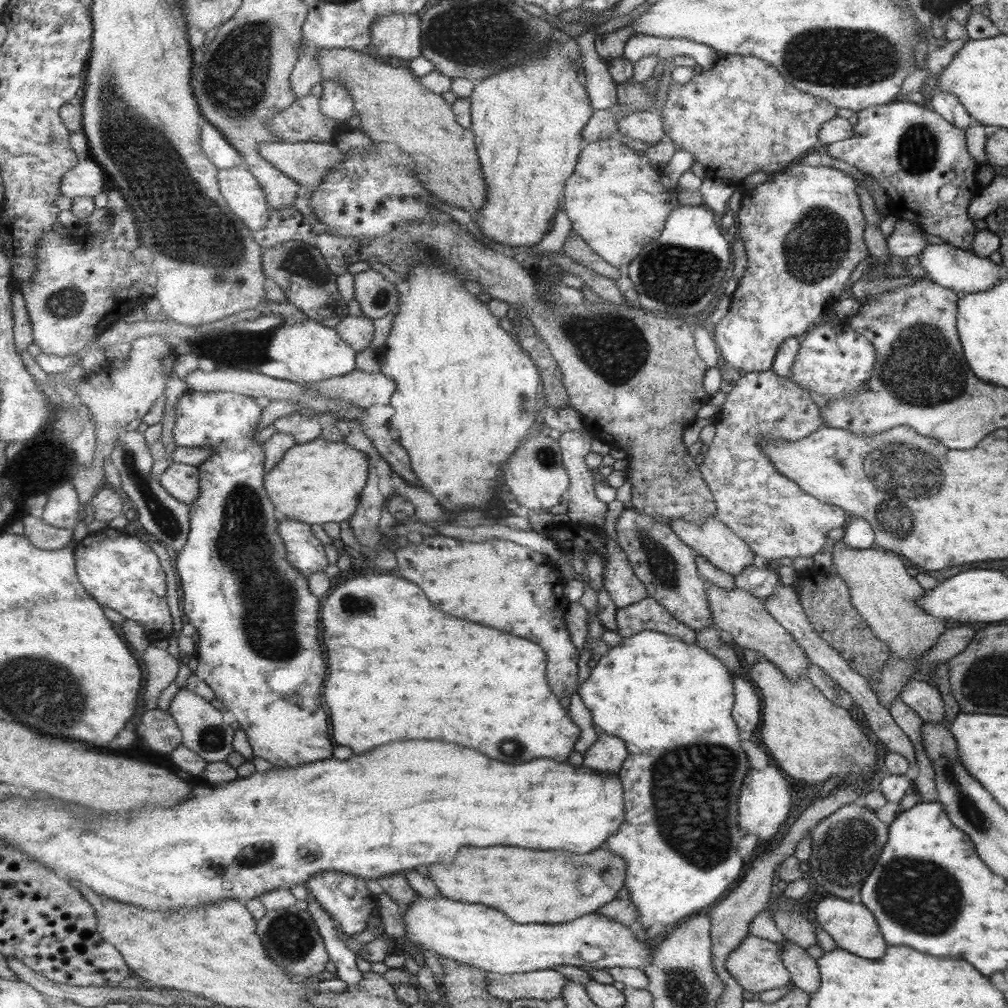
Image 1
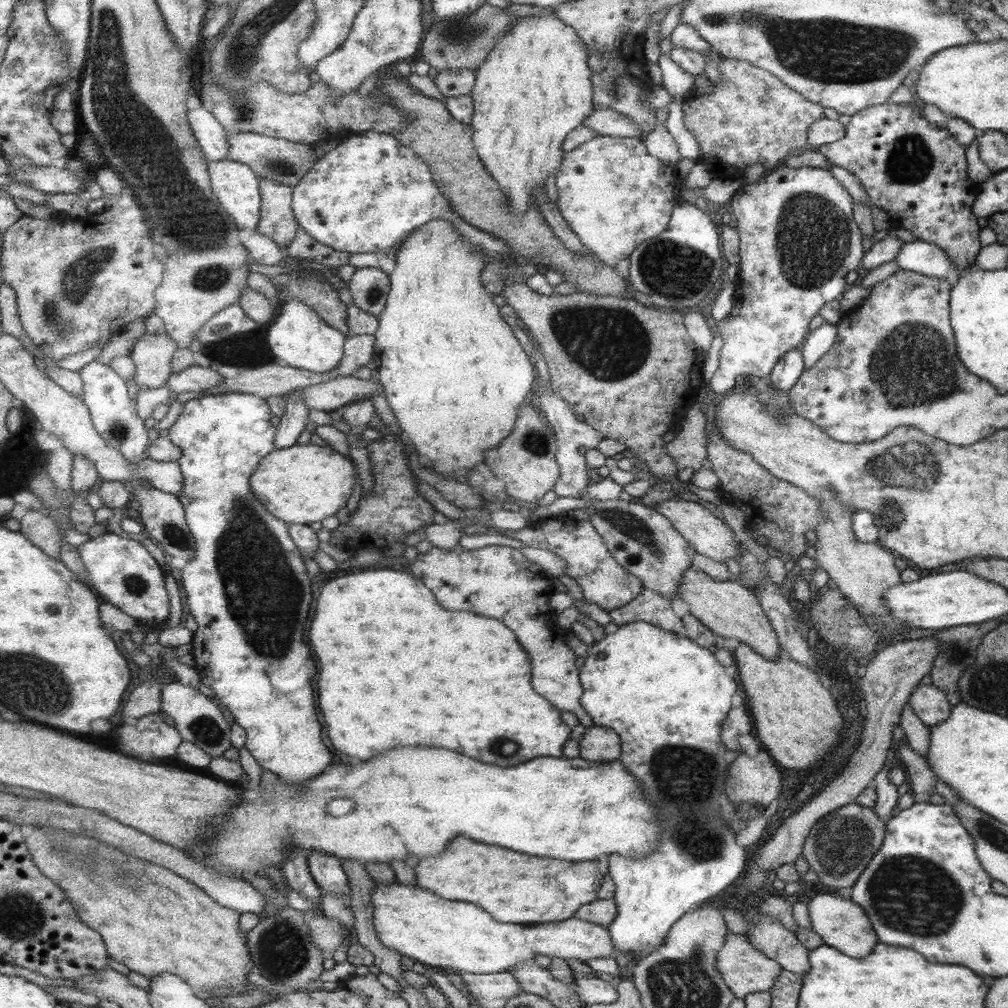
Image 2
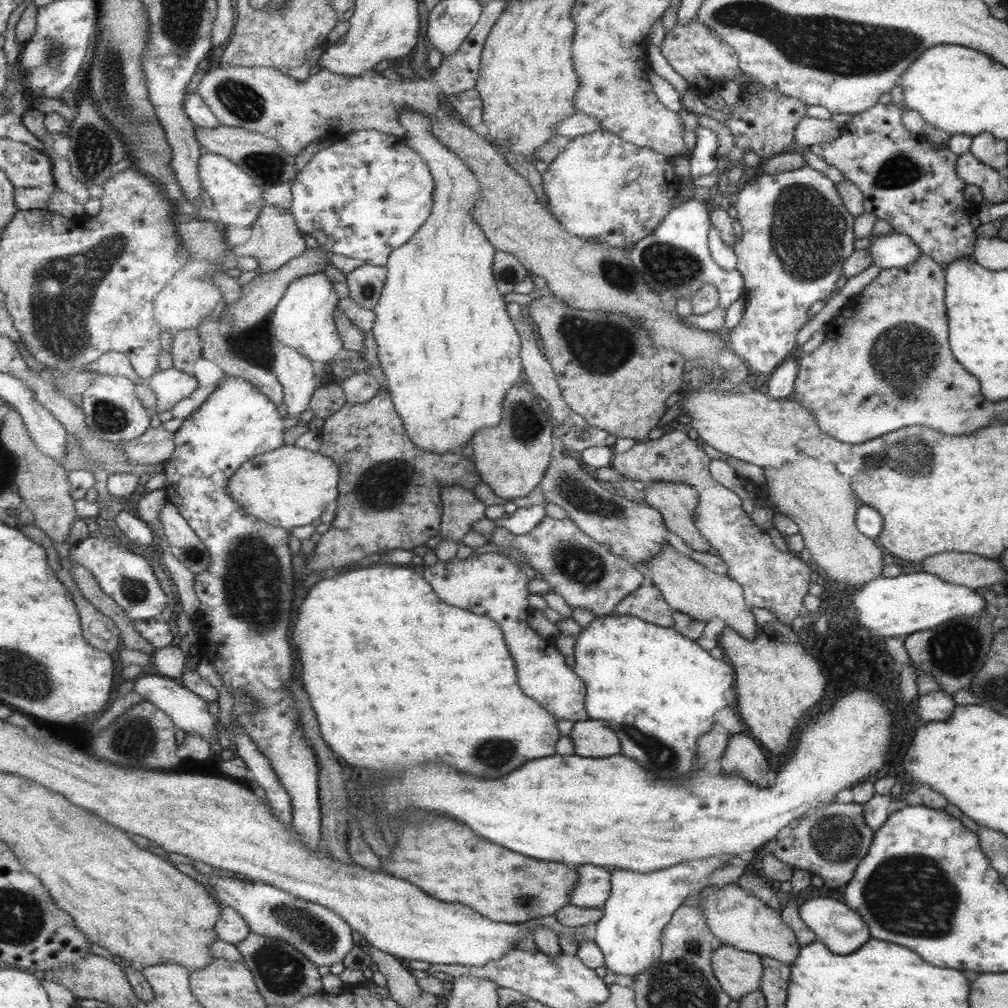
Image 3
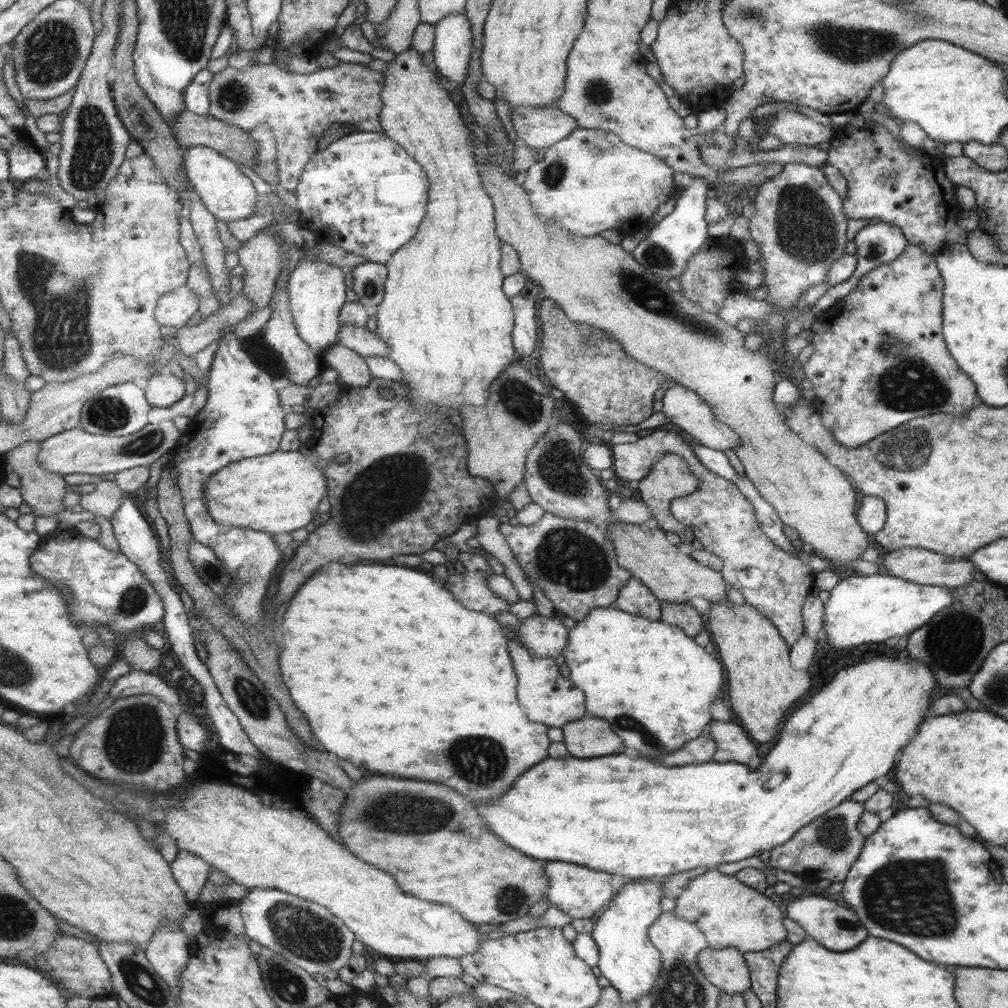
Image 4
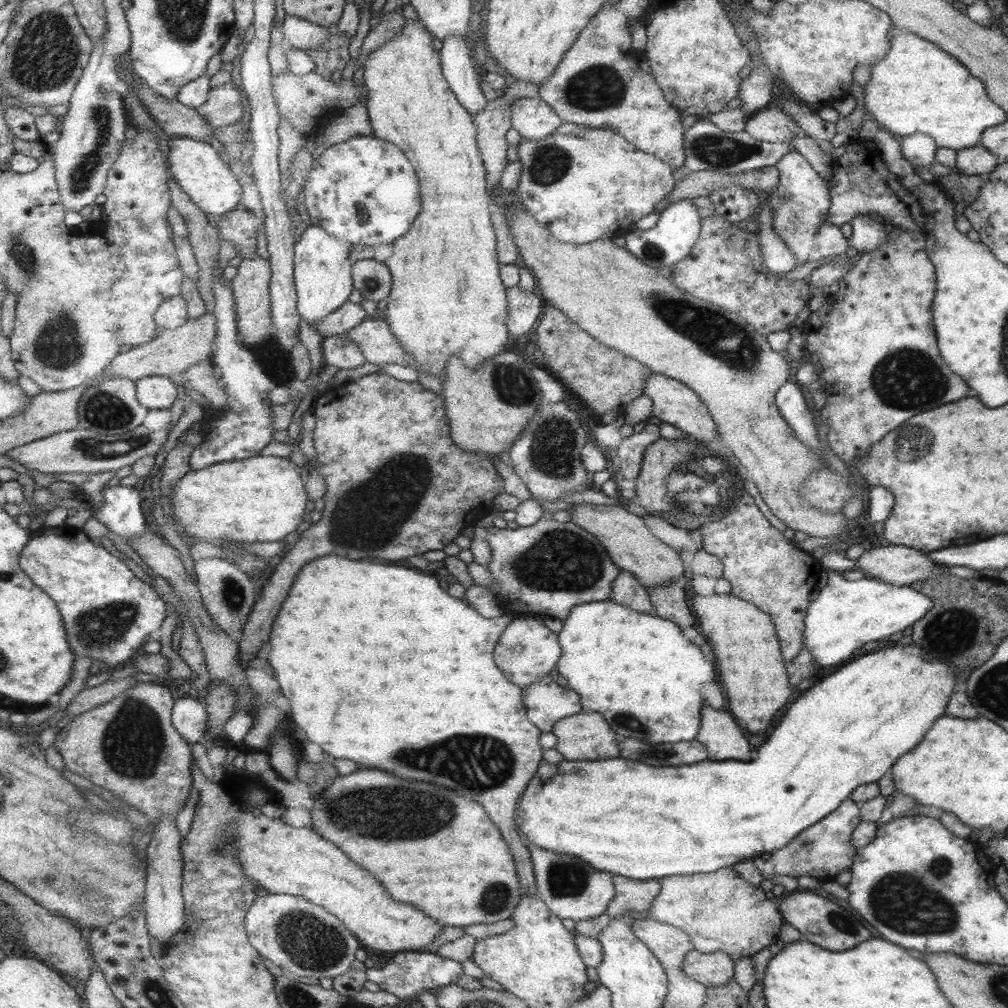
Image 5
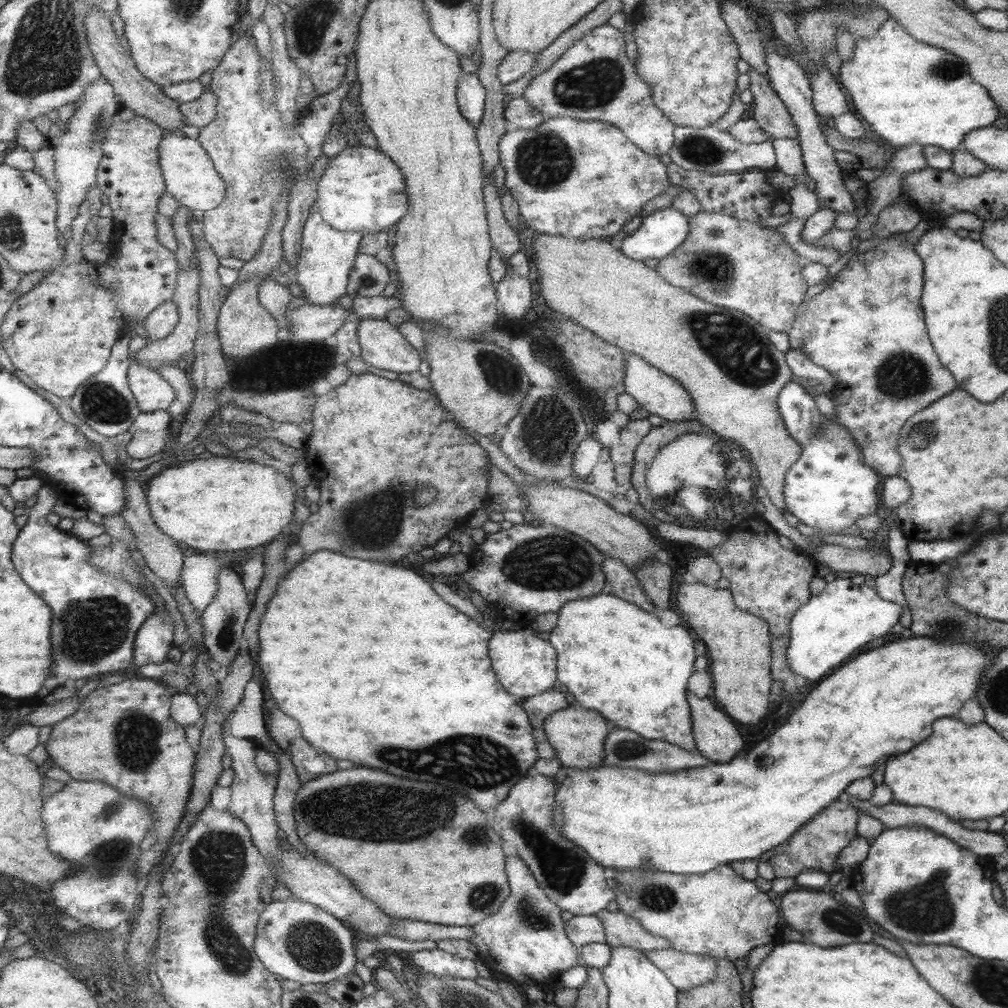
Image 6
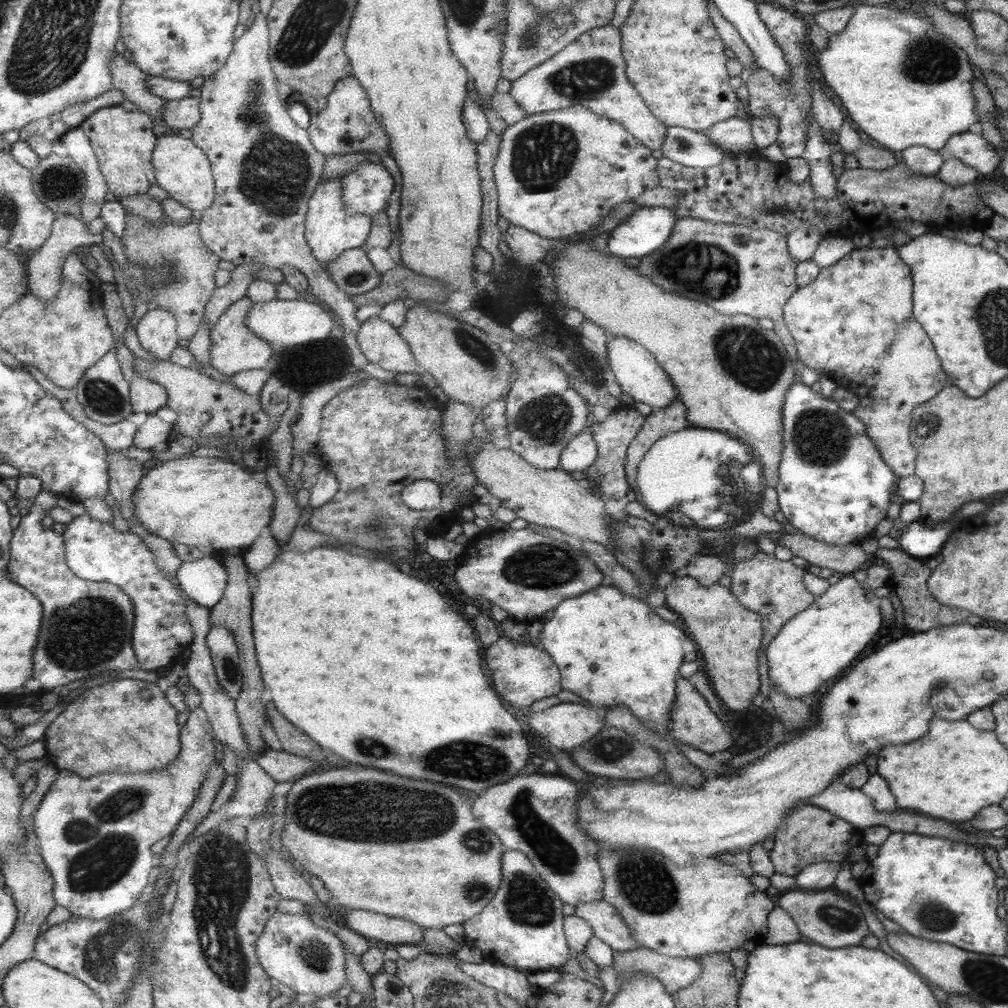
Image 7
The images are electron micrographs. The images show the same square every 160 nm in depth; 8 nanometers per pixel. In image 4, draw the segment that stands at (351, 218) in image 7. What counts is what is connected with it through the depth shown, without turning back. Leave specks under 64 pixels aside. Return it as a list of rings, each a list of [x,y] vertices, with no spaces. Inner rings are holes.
[[[303,259],[298,261],[290,274],[290,295],[295,324],[299,336],[309,344],[317,354],[322,355],[327,348],[339,342],[342,327],[342,308],[347,301],[347,284],[345,270],[327,261]]]

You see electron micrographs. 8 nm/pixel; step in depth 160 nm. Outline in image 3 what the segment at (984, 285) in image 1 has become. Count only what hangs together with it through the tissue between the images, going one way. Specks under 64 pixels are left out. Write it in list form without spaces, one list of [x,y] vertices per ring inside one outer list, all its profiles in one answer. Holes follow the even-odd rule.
[[[895,231],[872,237],[866,252],[870,264],[881,269],[904,267],[920,255],[917,245],[908,236]]]

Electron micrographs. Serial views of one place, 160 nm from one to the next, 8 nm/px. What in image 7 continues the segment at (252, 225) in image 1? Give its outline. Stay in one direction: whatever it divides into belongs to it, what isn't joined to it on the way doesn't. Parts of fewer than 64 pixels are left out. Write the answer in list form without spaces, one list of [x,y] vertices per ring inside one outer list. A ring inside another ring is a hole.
[[[171,131],[159,135],[153,163],[158,177],[157,184],[181,204],[202,212],[216,201],[216,182],[211,161],[206,152],[199,148],[192,138],[185,139]]]

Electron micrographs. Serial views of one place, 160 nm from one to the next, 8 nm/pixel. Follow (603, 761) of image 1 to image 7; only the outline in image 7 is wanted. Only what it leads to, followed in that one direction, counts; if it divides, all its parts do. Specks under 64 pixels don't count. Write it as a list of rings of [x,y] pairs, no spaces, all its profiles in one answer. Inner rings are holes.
[[[572,702],[558,703],[541,712],[531,713],[523,719],[524,726],[527,726],[530,732],[539,734],[551,746],[555,746],[567,754],[578,744],[585,743],[593,735],[597,735],[603,726],[603,720],[591,708],[585,708],[585,706]]]

